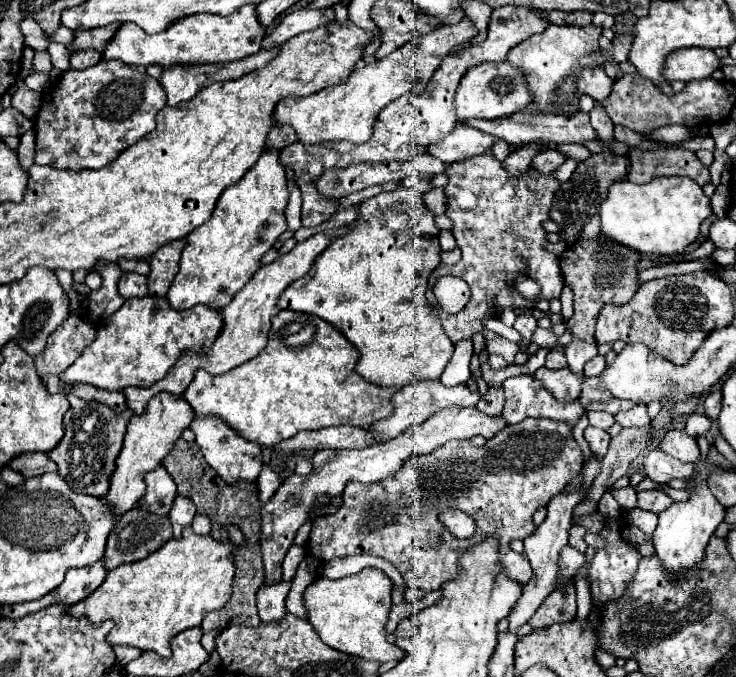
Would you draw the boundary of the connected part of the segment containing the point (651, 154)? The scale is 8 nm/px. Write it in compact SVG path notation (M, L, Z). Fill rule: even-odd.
M628 148L630 182L650 182L660 176L688 176L700 186L710 182L708 168L696 158L694 152L684 148Z

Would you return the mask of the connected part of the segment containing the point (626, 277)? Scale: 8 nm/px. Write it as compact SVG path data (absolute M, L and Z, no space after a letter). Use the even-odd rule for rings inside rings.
M600 234L596 240L578 240L564 250L564 254L558 260L564 282L574 292L574 316L568 320L568 328L574 340L596 342L594 328L602 306L626 304L636 294L636 290L640 288L638 282L640 256L642 256L640 252L616 244L614 240L608 240L604 234Z

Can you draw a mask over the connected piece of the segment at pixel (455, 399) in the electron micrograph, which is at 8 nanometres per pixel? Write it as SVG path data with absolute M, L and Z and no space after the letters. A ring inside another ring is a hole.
M420 380L416 384L410 384L410 386L404 386L400 392L394 394L394 414L382 422L376 422L374 426L370 426L370 430L378 432L380 438L388 440L388 438L394 438L396 434L402 434L404 430L416 426L416 424L422 424L426 418L430 418L434 412L442 410L442 408L448 408L448 406L476 406L480 400L480 394L478 390L470 390L468 384L458 384L458 386L444 386L440 384L440 380Z

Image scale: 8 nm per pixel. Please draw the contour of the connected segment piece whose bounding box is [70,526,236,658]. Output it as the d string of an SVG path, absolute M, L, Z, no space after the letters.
M188 526L180 540L168 540L152 556L110 570L92 596L70 608L70 616L86 616L94 624L114 620L114 628L108 634L112 646L136 646L168 658L170 640L178 632L200 626L208 612L224 608L230 600L236 572L230 552L232 544L224 544L212 536L200 536Z

